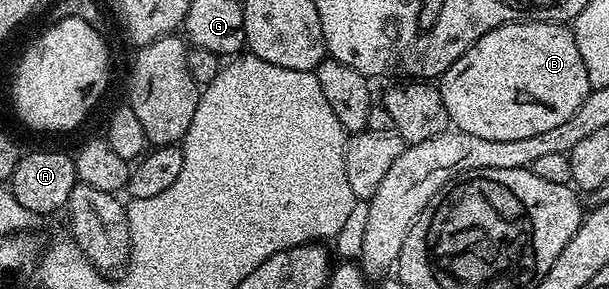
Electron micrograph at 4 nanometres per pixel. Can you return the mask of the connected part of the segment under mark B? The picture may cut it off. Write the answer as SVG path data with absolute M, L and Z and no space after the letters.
M535 21L504 23L500 27L490 29L482 37L478 37L474 45L470 45L470 49L466 49L466 53L462 53L462 57L458 57L458 61L454 61L454 65L450 65L450 69L446 69L446 73L440 76L438 86L442 101L446 105L449 124L457 131L470 133L470 137L486 137L486 141L522 141L522 137L534 137L534 133L546 133L546 129L555 129L558 125L562 125L562 121L570 121L570 117L574 117L578 105L586 101L590 92L586 65L583 64L582 54L578 51L578 45L575 44L573 28L563 23Z

